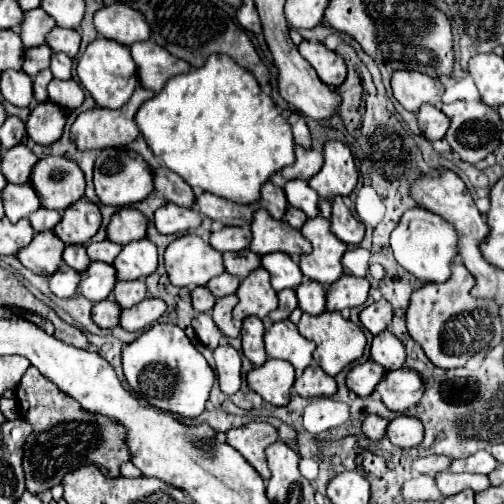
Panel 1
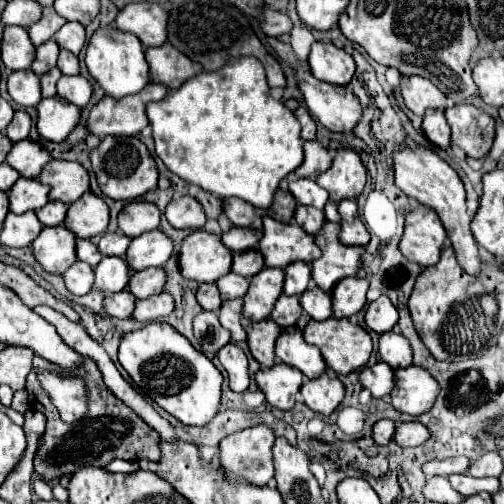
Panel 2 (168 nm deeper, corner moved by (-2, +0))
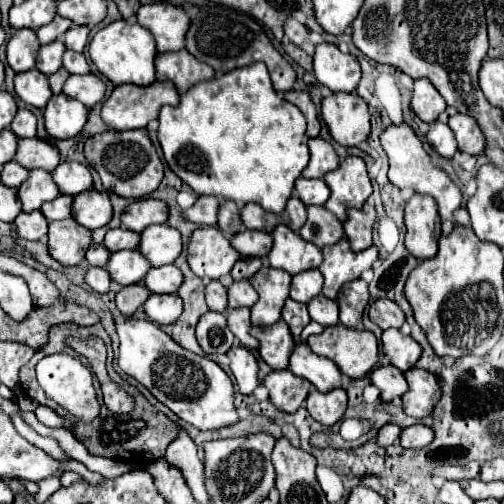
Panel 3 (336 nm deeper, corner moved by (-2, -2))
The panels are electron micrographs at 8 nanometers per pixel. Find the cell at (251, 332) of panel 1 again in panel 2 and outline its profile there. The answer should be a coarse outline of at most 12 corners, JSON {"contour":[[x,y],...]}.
{"contour":[[274,320],[254,322],[248,346],[262,366],[274,366],[282,328]]}

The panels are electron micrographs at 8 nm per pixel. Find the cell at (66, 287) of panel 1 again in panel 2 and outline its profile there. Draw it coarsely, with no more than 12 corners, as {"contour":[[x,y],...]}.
{"contour":[[76,262],[64,272],[72,294],[84,296],[94,288],[94,270]]}

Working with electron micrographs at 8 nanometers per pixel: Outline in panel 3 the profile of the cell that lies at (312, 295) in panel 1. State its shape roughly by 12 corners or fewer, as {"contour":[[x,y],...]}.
{"contour":[[322,294],[308,302],[310,318],[322,326],[338,322],[338,304]]}

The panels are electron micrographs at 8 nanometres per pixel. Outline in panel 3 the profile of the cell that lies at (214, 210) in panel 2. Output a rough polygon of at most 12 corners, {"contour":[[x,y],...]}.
{"contour":[[220,202],[218,228],[232,236],[242,230],[238,206]]}

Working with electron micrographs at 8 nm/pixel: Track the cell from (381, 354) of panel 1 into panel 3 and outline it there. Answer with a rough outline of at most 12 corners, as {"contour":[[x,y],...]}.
{"contour":[[384,330],[382,350],[402,372],[414,368],[422,352],[412,336]]}

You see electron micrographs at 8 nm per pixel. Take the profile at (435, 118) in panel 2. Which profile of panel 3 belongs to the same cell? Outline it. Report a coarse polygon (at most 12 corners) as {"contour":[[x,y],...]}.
{"contour":[[436,120],[426,140],[442,156],[456,154],[454,132]]}

